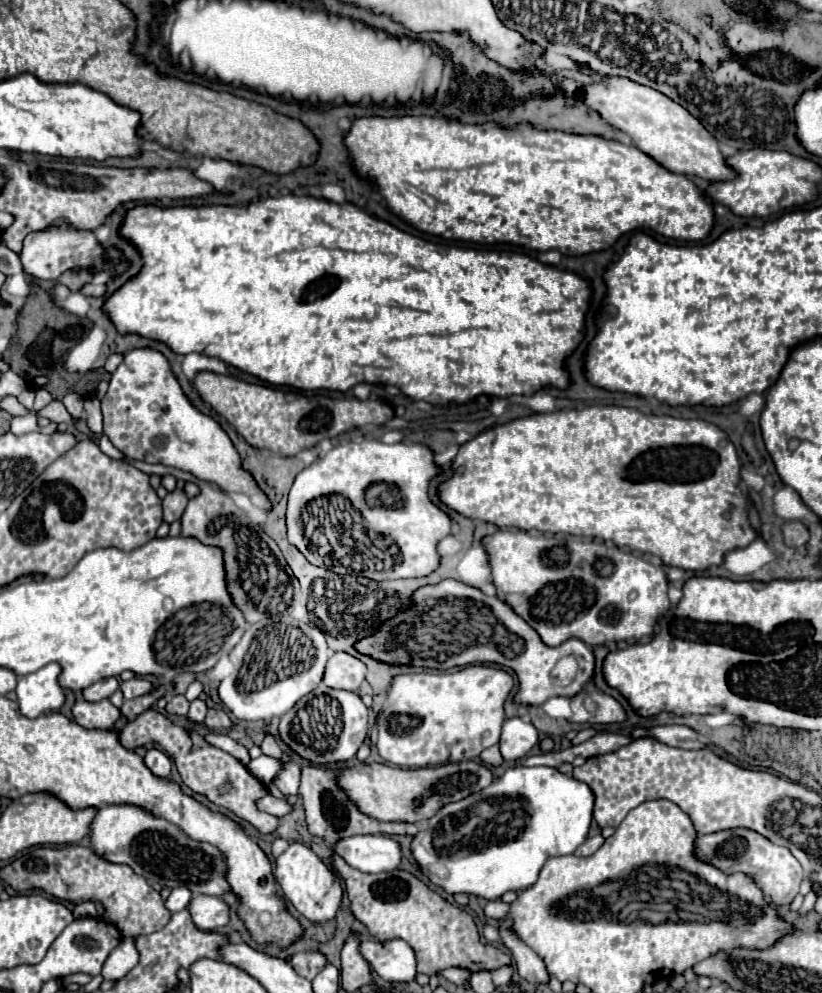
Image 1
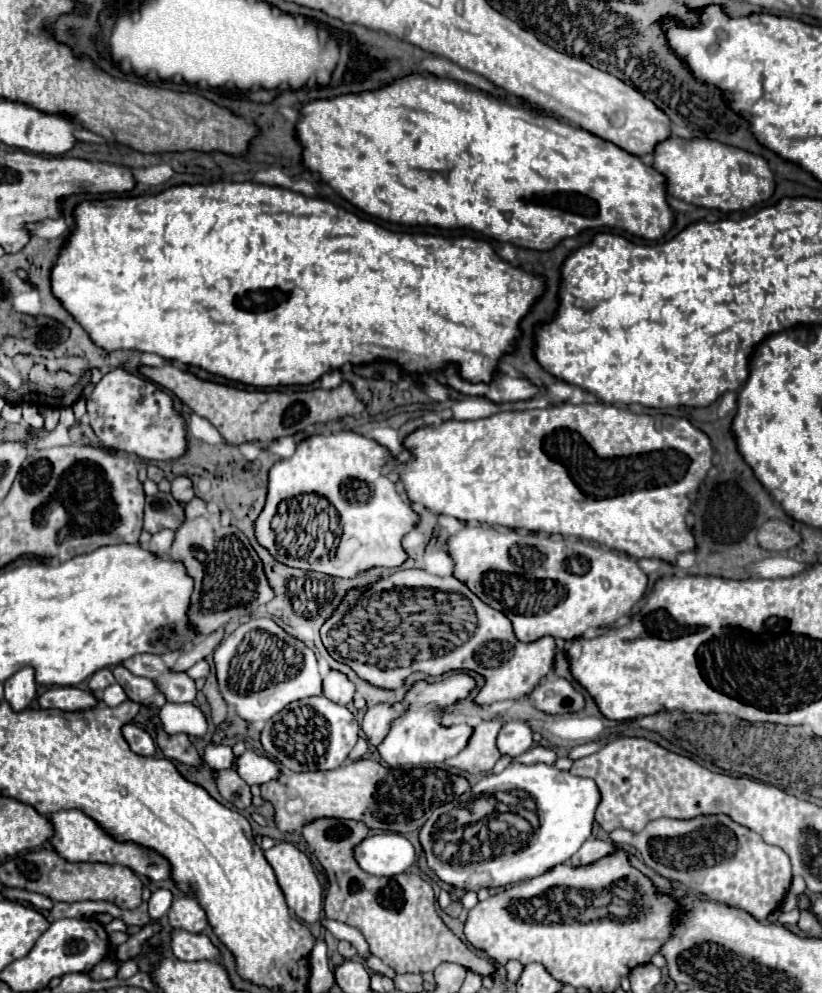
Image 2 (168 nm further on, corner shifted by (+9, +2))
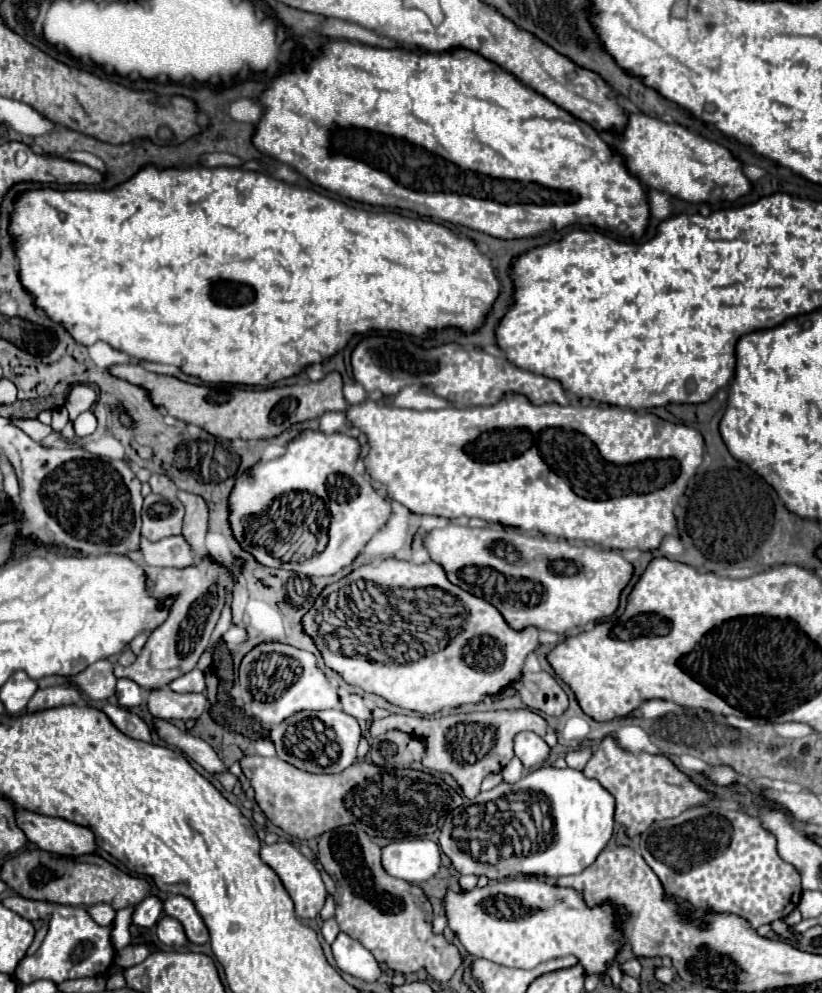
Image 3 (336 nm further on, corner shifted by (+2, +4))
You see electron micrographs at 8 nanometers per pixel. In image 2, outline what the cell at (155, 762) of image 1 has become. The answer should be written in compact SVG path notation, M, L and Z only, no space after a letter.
M124 725L122 733L124 733L124 739L128 741L130 749L136 755L142 755L142 757L154 757L156 755L156 745L154 745L152 737L146 731L142 731L140 727L136 727L136 725Z

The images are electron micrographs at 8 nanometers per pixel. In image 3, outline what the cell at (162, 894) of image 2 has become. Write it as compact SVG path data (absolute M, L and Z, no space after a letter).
M145 897L131 915L131 923L137 927L153 927L157 923L157 919L161 917L161 901L157 897Z

